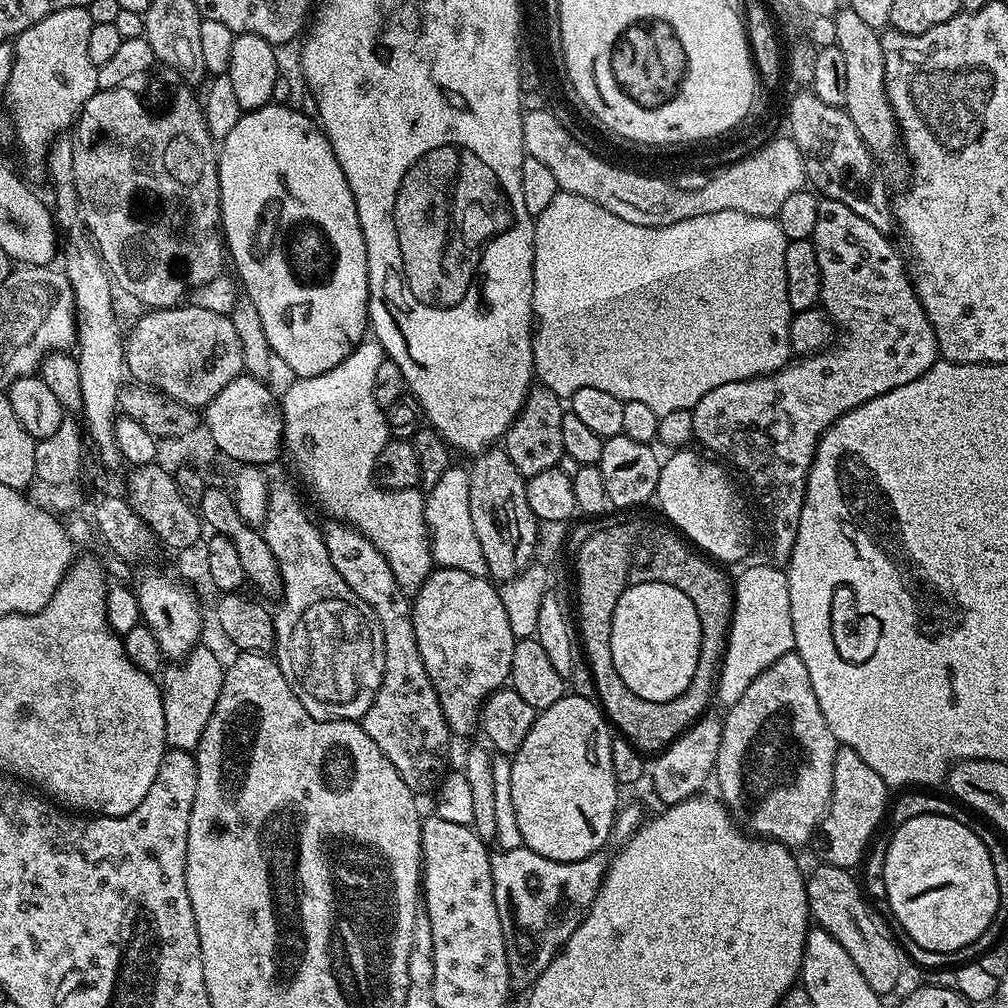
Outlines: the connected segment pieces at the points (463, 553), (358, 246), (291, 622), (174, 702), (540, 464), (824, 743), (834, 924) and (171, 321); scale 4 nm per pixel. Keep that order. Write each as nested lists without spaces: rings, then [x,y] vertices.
[[[456,464],[449,465],[435,486],[427,489],[424,502],[429,540],[432,542],[433,559],[439,567],[464,570],[475,577],[488,576],[488,563],[481,543],[474,533],[470,517],[470,486],[468,471]]]
[[[269,102],[261,108],[245,111],[238,118],[234,130],[226,134],[226,138],[218,144],[218,163],[216,169],[220,175],[220,223],[230,264],[236,267],[239,287],[243,295],[258,310],[258,318],[262,321],[262,330],[266,330],[266,342],[274,346],[274,354],[286,362],[288,372],[293,377],[317,376],[320,372],[334,370],[338,362],[342,362],[360,345],[369,331],[368,323],[368,259],[366,258],[366,242],[362,234],[362,226],[358,222],[358,210],[354,206],[354,194],[350,194],[350,186],[346,182],[346,174],[342,174],[342,166],[338,166],[338,158],[330,146],[323,128],[315,119],[312,120],[304,112],[292,108],[288,104]]]
[[[280,484],[271,489],[268,493],[268,505],[264,510],[264,522],[262,525],[262,533],[266,542],[273,551],[274,558],[280,564],[281,582],[283,584],[282,599],[280,609],[275,609],[274,619],[276,621],[276,642],[274,645],[274,659],[276,665],[282,670],[282,674],[286,678],[286,682],[290,682],[290,690],[298,698],[298,702],[302,702],[302,706],[306,706],[306,710],[314,718],[319,720],[351,720],[353,722],[363,721],[366,710],[370,710],[370,702],[374,702],[374,694],[378,694],[378,686],[382,682],[382,674],[384,673],[384,643],[380,641],[380,634],[375,616],[372,611],[365,605],[361,604],[358,597],[354,594],[354,590],[350,590],[350,586],[346,586],[346,582],[342,578],[342,574],[338,574],[338,570],[334,570],[334,562],[330,562],[330,554],[326,550],[326,542],[324,541],[324,532],[314,521],[308,517],[308,512],[304,509],[304,504],[300,501],[300,496],[288,484]]]
[[[204,647],[193,648],[179,664],[171,665],[174,667],[170,666],[165,671],[163,712],[166,714],[167,745],[171,749],[195,751],[221,693],[224,664],[210,649]]]
[[[533,386],[528,390],[528,397],[520,407],[520,413],[508,427],[502,437],[502,447],[505,454],[518,466],[525,478],[534,474],[542,474],[542,470],[557,467],[560,459],[565,456],[562,446],[562,418],[566,408],[562,406],[561,397],[543,386]]]
[[[795,650],[782,654],[778,662],[774,662],[750,686],[746,686],[746,694],[738,698],[722,716],[723,728],[721,730],[721,745],[718,746],[718,756],[714,771],[714,782],[720,787],[719,799],[728,810],[728,815],[749,833],[760,838],[767,838],[776,841],[778,844],[787,844],[789,849],[796,850],[799,844],[804,844],[812,835],[817,835],[821,827],[824,813],[828,811],[828,803],[832,797],[832,783],[834,782],[834,754],[838,747],[830,726],[826,726],[826,718],[822,714],[822,706],[818,706],[818,698],[814,698],[814,686],[810,686],[810,673],[806,670],[806,662]]]
[[[823,862],[817,865],[806,876],[806,898],[811,919],[819,927],[825,928],[834,942],[846,946],[846,954],[854,958],[854,966],[862,970],[862,978],[866,978],[870,990],[874,990],[882,998],[887,997],[887,992],[892,992],[899,986],[900,975],[904,972],[906,960],[900,946],[888,932],[884,933],[876,925],[876,920],[868,909],[869,901],[862,891],[861,881],[857,877],[855,880],[849,869]]]
[[[194,302],[185,303],[174,308],[157,308],[143,313],[145,316],[132,328],[124,349],[124,363],[127,371],[132,372],[141,384],[148,384],[165,392],[170,398],[182,402],[197,410],[207,409],[208,403],[225,386],[230,386],[236,376],[244,372],[242,362],[242,342],[238,338],[238,330],[234,330],[231,316],[214,314],[214,310],[200,308]]]

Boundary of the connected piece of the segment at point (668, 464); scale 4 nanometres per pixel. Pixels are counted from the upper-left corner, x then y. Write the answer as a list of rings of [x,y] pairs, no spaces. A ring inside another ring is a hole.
[[[688,450],[673,451],[671,453],[673,456],[661,463],[660,477],[654,497],[655,503],[660,503],[665,516],[663,519],[680,536],[691,541],[701,553],[707,554],[713,561],[723,562],[725,565],[732,564],[735,560],[742,559],[752,548],[752,520],[748,517],[747,510],[744,509],[744,500],[740,497],[739,490],[728,481],[727,474],[719,468],[721,465],[715,459],[699,451],[696,451],[697,453],[686,451]]]

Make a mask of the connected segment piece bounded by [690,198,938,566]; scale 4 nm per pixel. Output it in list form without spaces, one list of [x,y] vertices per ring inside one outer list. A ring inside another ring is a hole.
[[[824,198],[818,206],[818,226],[814,226],[811,242],[814,254],[818,254],[820,304],[833,325],[844,331],[840,345],[837,348],[829,346],[815,356],[793,359],[770,376],[755,376],[753,380],[735,380],[726,382],[726,386],[714,386],[714,390],[706,393],[690,409],[695,443],[700,443],[699,447],[705,453],[721,461],[729,460],[748,479],[752,496],[768,523],[771,559],[780,566],[787,565],[798,538],[798,518],[804,505],[808,471],[824,431],[850,410],[890,390],[898,390],[898,386],[906,386],[906,382],[914,382],[914,378],[926,374],[938,359],[936,335],[926,310],[920,305],[906,264],[900,261],[889,237],[854,214],[850,207]]]

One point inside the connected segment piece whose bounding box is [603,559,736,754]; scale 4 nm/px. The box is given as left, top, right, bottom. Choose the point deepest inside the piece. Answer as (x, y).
(649, 726)

